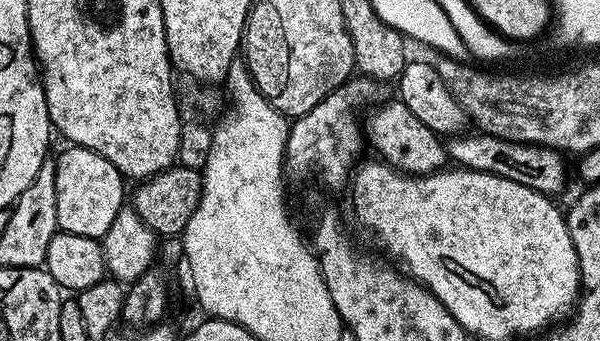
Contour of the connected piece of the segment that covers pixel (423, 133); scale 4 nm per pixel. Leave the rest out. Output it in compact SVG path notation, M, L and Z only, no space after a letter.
M399 101L387 103L381 102L375 109L369 110L368 127L366 123L366 143L377 151L379 158L387 163L390 167L395 167L397 171L402 171L406 175L430 175L434 171L438 171L449 166L448 148L445 140L437 135L434 129L430 129L430 125L418 121L418 116L410 113L410 109L406 109L406 105Z

